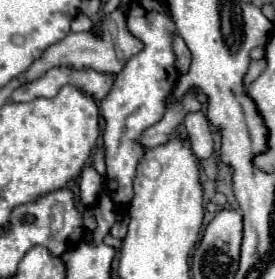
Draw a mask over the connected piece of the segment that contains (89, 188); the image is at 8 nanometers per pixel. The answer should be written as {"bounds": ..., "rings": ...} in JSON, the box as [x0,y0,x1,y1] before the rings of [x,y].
{"bounds":[80,166,102,208],"rings":[[[86,166],[80,176],[80,204],[86,208],[96,206],[96,198],[102,186],[102,178],[92,166]]]}

